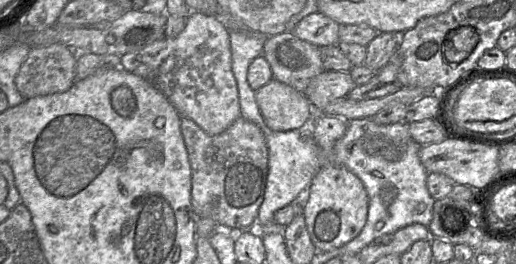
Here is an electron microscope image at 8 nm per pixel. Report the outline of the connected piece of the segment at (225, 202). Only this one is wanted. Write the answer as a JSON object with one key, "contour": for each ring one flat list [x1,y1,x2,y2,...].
{"contour":[[240,116,225,131,223,131,222,133,220,133,218,135,213,135,213,136,207,134,203,129,201,129,190,118,181,117,181,133,182,133,184,142,185,142,185,146,186,146,186,149,187,149,187,152,188,152,188,158,189,158,189,162,190,162,190,166,191,166,191,202,192,202,192,208,193,208,193,211,194,211,194,214,195,214,195,227,196,227,196,217,211,218,211,219,213,219,217,223,217,225,229,226,231,228,249,229,249,228,253,227,256,224,256,222,257,222,259,207,260,207,260,205,263,202,264,193,265,193,265,189,266,189,266,183,267,183,269,153,268,153,268,146,267,146,267,142,266,142,266,138,265,138,264,132,256,124,254,124,251,121,249,121,249,120,243,118,242,116]]}

